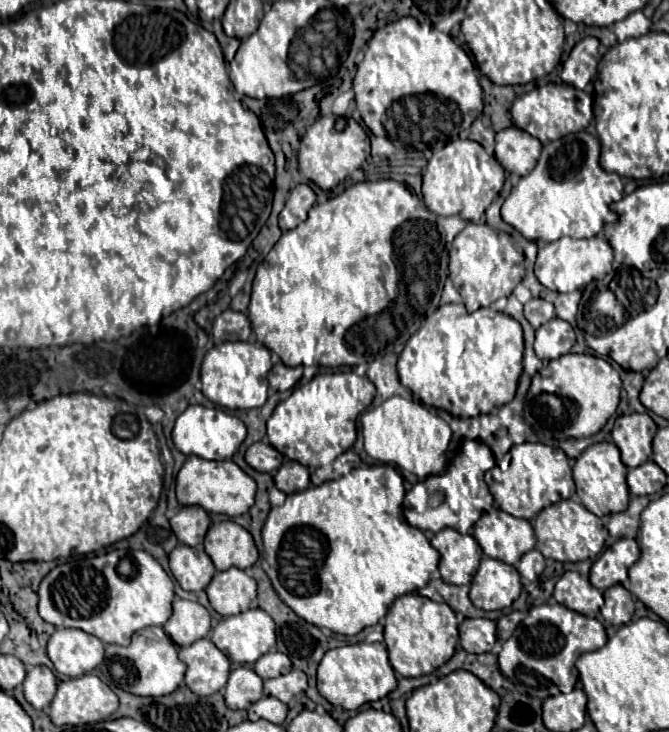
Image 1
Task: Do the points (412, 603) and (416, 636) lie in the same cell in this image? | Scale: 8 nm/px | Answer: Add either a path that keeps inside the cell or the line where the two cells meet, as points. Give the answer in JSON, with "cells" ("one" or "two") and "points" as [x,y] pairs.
{"cells":"one","points":[[416,618]]}

